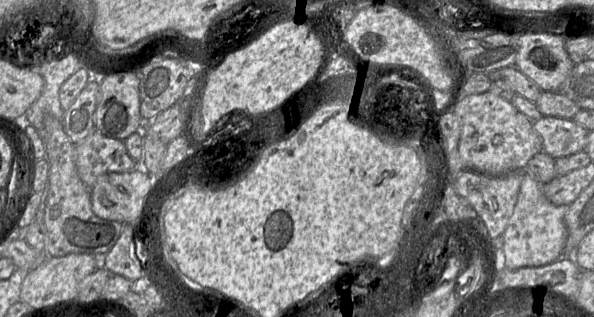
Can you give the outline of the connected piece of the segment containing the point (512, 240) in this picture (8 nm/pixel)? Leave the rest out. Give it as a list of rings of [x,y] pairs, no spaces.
[[[523,172],[517,202],[508,225],[502,234],[503,237],[503,266],[507,269],[522,267],[538,267],[550,264],[565,253],[566,226],[564,216],[568,206],[555,205],[543,194],[543,186],[528,174]]]

